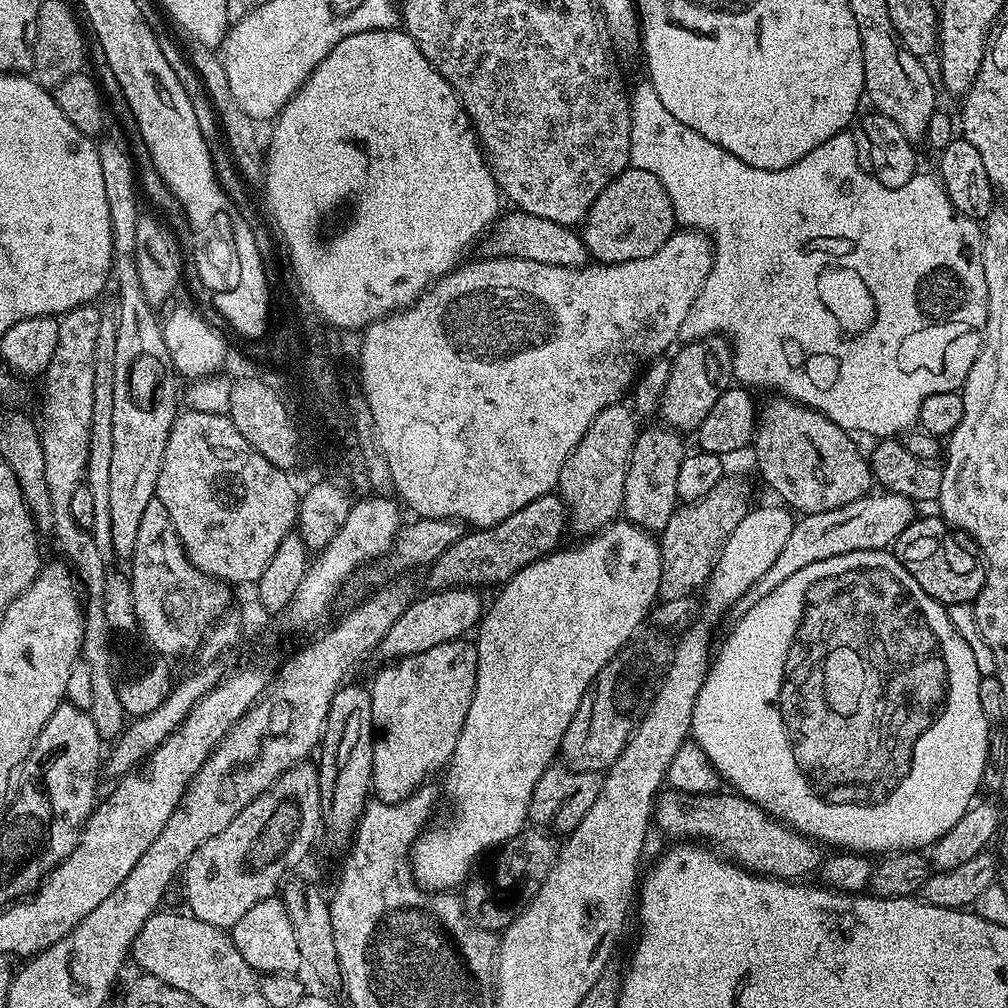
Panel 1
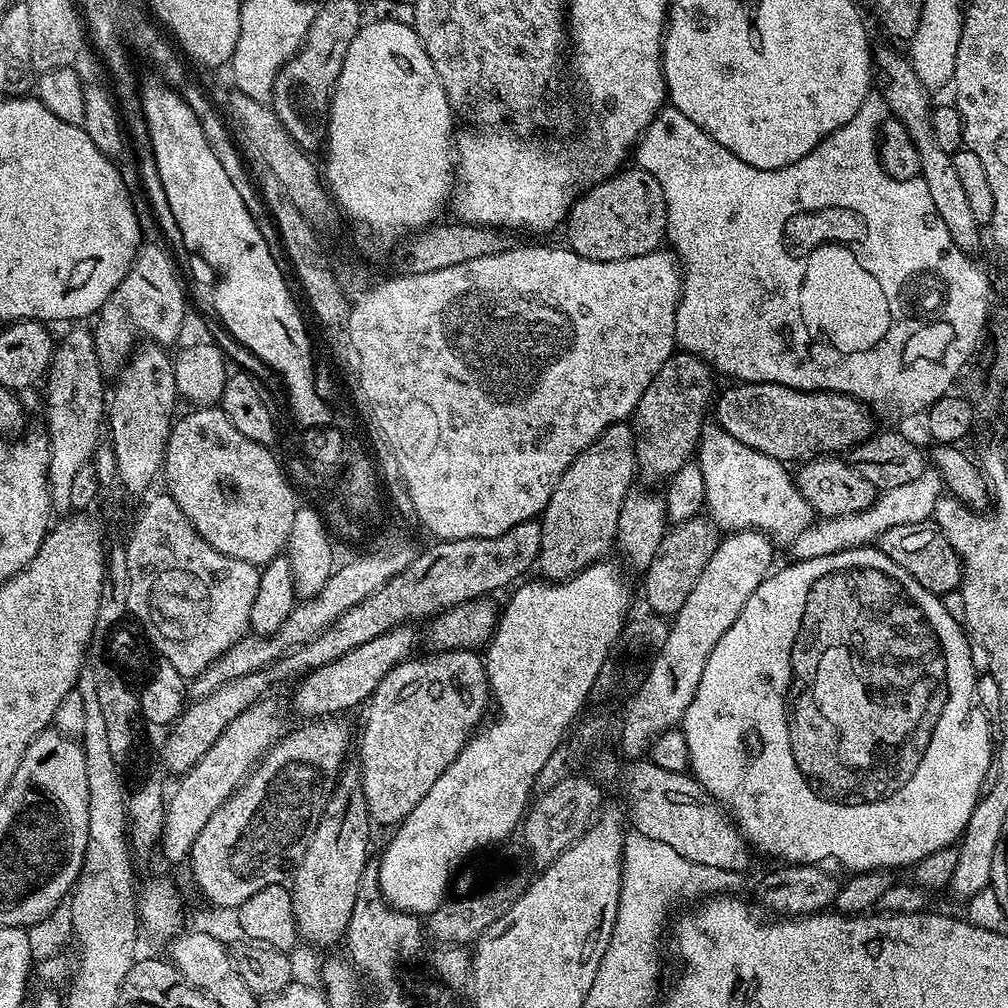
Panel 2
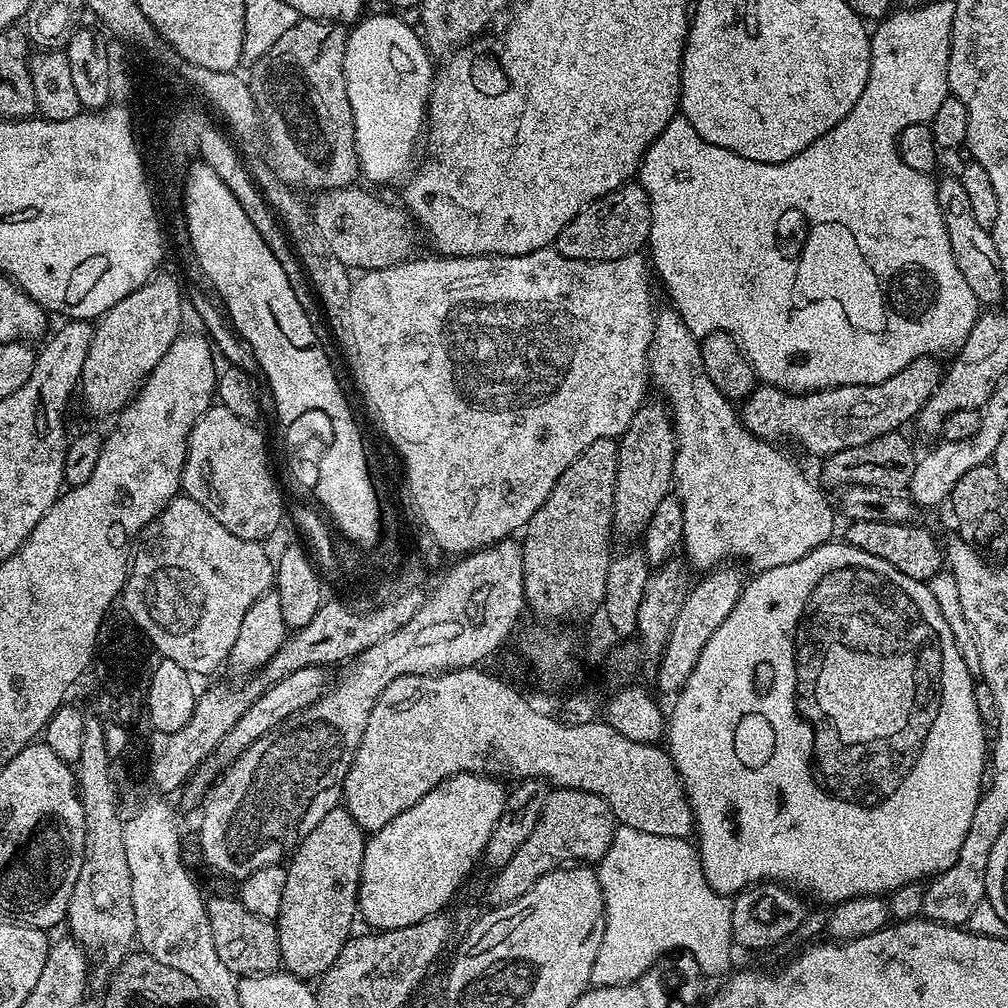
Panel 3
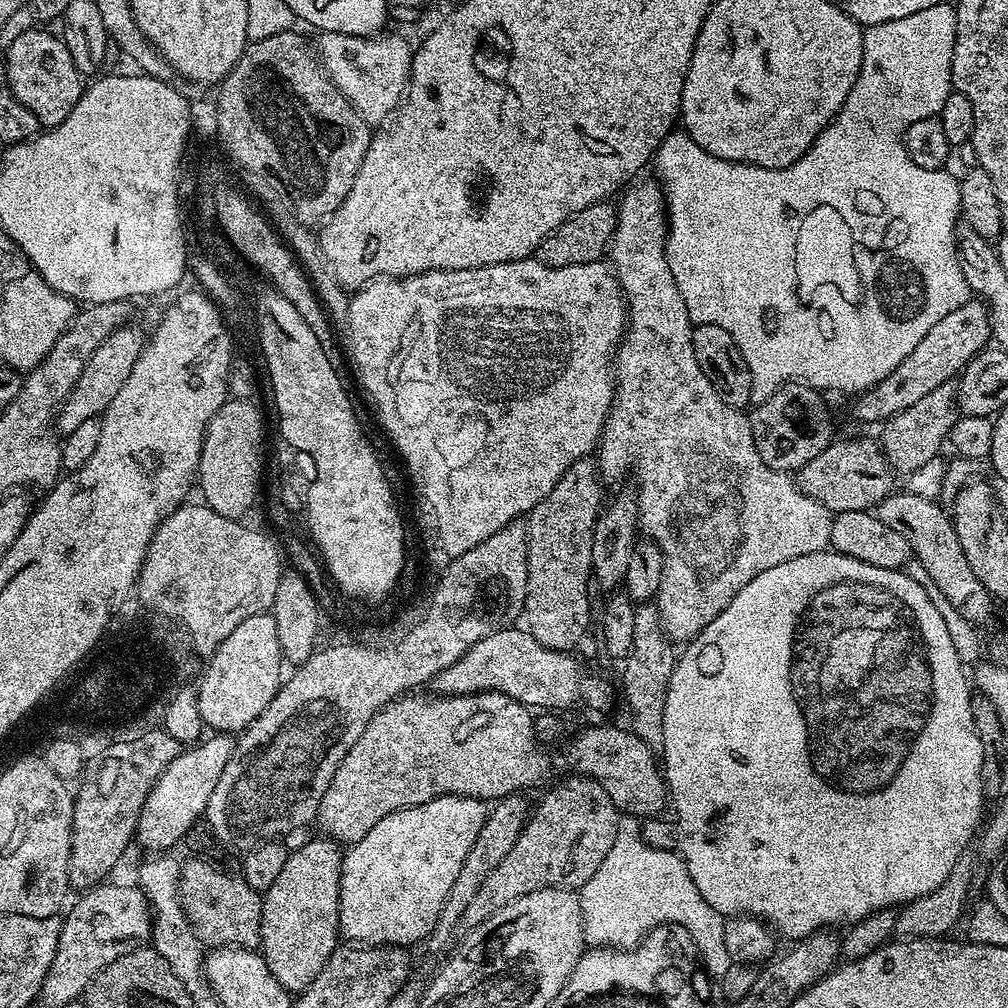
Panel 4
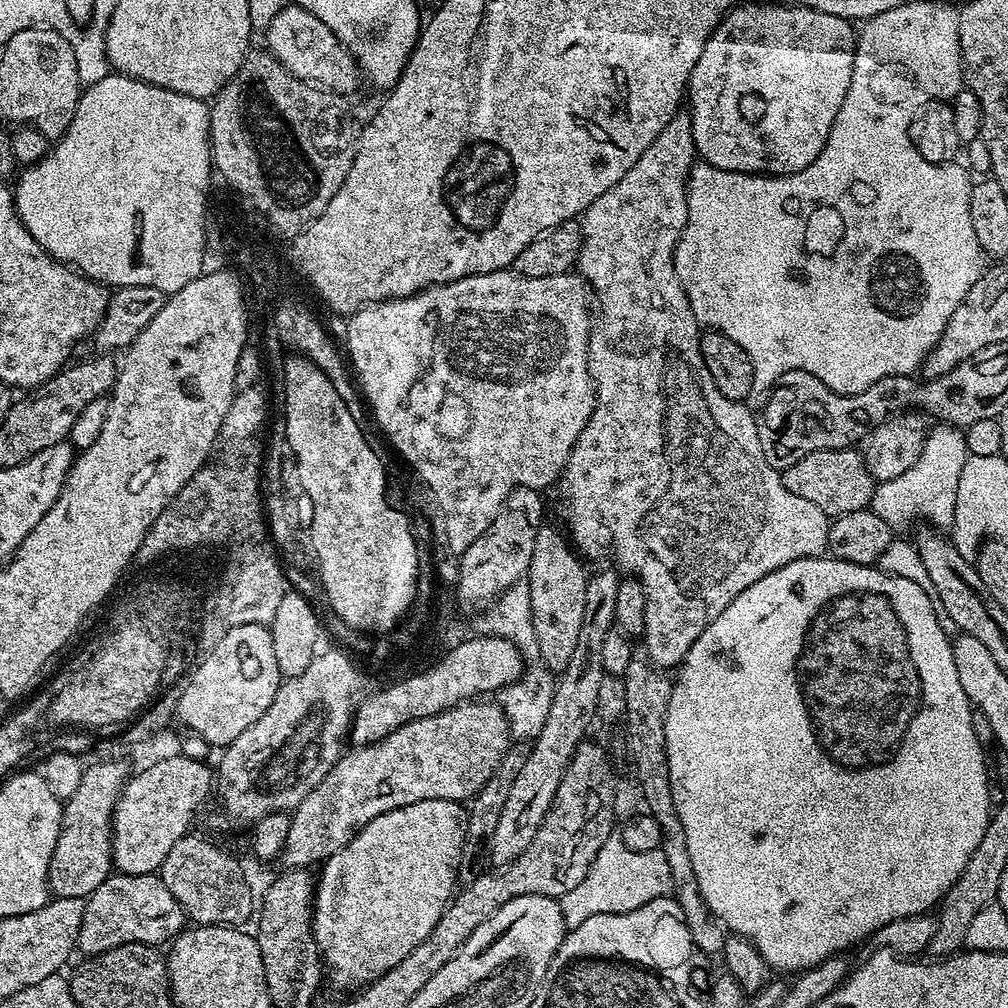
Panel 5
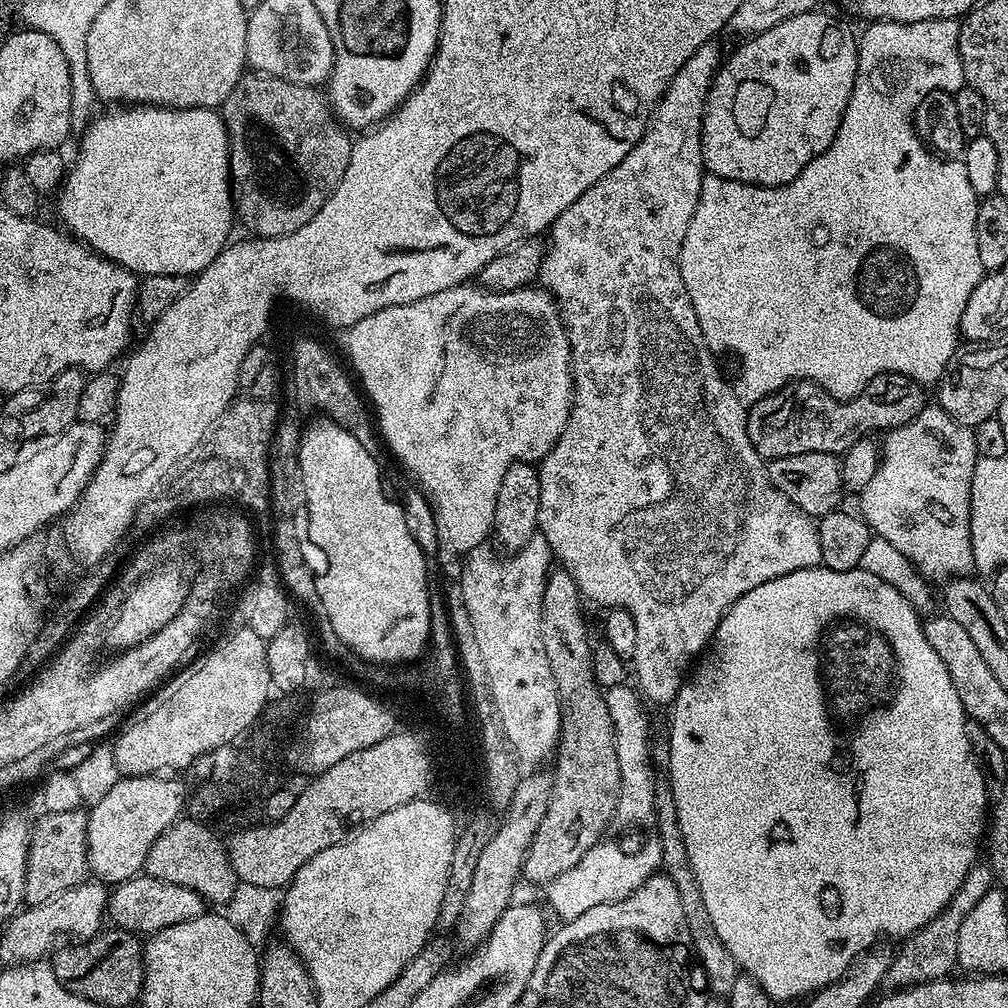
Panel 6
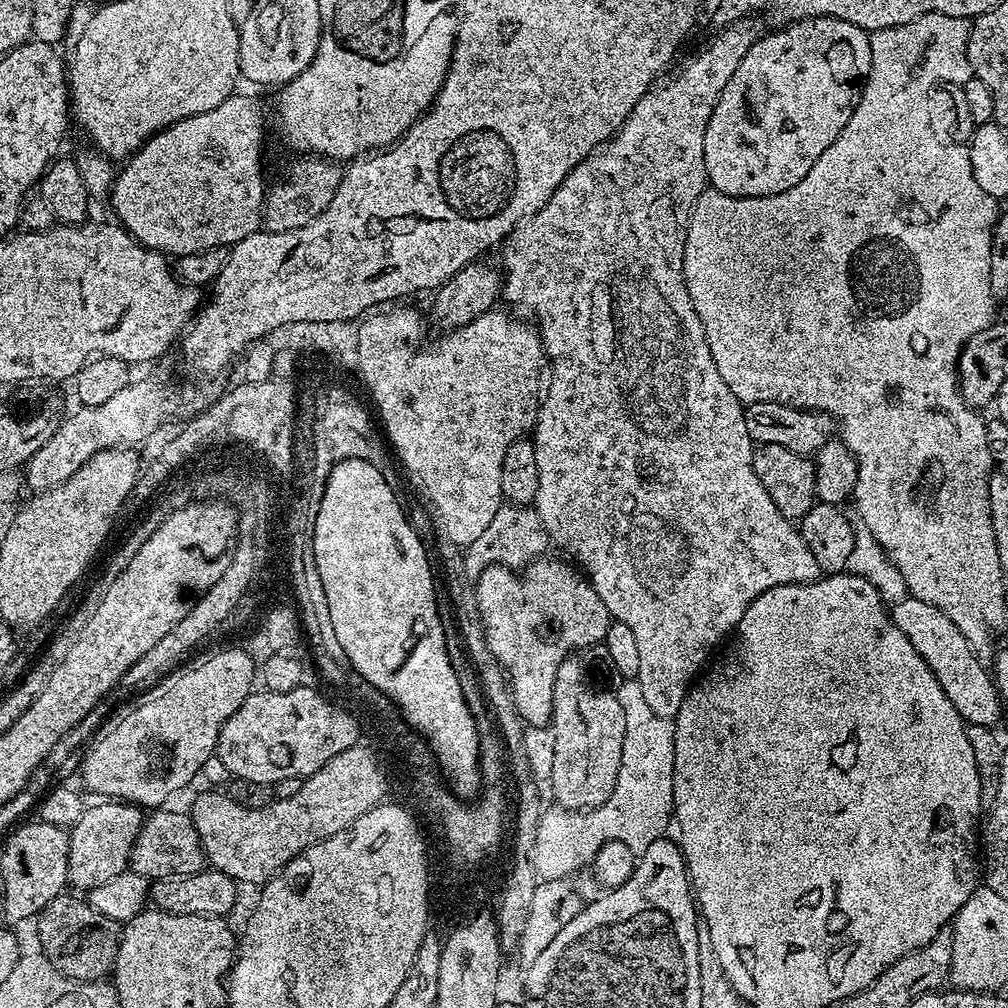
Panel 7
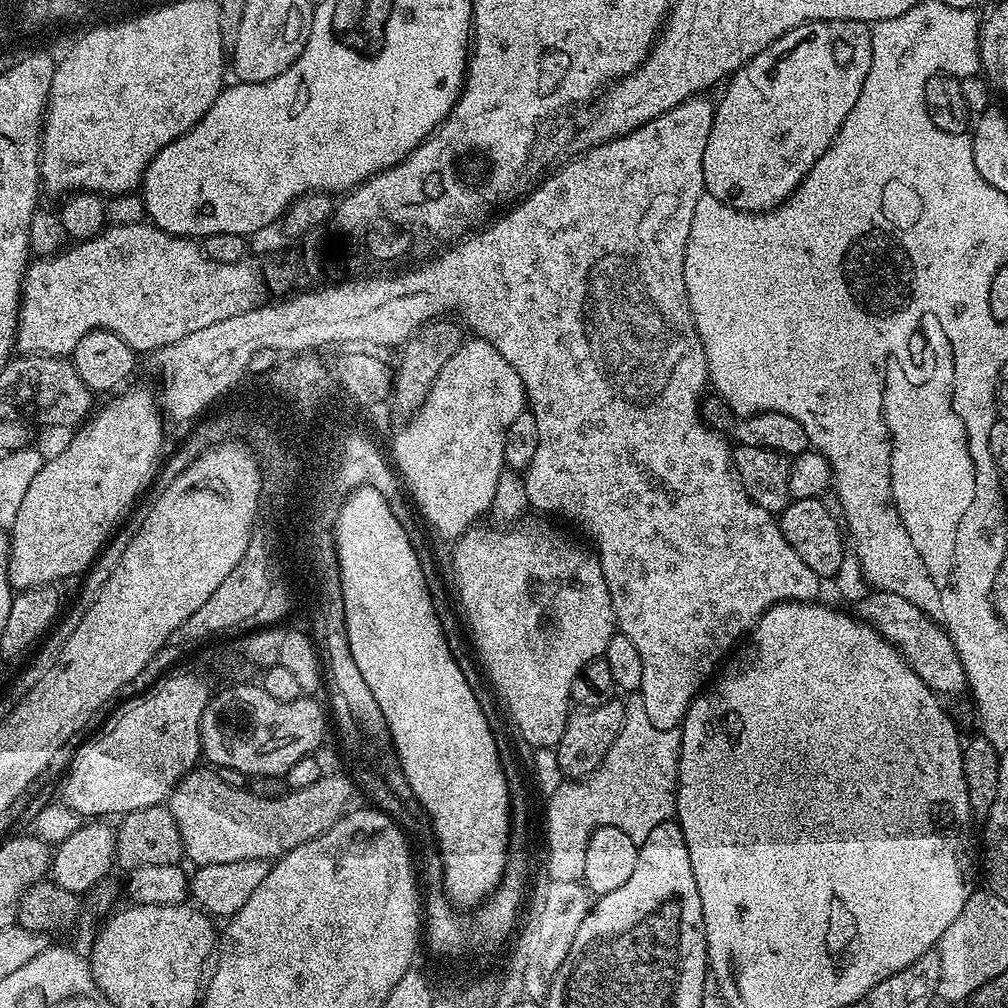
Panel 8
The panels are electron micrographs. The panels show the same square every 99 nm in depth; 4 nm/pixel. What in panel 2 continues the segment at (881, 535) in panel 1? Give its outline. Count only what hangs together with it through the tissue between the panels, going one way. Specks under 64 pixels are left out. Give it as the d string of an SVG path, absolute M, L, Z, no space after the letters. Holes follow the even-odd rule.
M925 470L914 478L914 482L902 482L902 486L885 488L877 495L876 500L866 510L846 514L845 516L830 516L813 522L790 546L791 559L809 560L822 558L826 554L845 552L847 548L863 548L871 545L879 536L886 534L892 526L910 526L910 522L932 520L940 497L945 495L944 479L935 470Z

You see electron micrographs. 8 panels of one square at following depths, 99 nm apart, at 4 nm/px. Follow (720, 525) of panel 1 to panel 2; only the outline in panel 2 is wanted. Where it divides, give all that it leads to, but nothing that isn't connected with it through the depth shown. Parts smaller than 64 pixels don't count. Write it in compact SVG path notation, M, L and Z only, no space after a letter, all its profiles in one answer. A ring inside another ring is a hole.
M703 515L683 520L681 524L672 524L669 527L658 546L658 554L654 562L650 562L648 571L642 576L644 600L653 613L671 618L678 610L682 610L682 602L686 602L690 590L694 590L694 582L698 582L698 574L702 574L706 562L710 562L710 554L714 554L721 539L721 533L716 525Z

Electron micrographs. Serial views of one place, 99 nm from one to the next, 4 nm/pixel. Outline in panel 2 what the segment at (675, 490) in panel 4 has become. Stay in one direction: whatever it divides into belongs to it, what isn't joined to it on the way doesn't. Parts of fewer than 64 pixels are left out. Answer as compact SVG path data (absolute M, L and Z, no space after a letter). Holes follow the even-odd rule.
M715 422L705 423L700 431L698 463L702 478L706 478L704 507L717 529L729 533L754 528L764 533L773 545L791 546L794 538L814 522L810 502L802 498L793 473L784 469L785 461L742 446L738 438L730 438Z

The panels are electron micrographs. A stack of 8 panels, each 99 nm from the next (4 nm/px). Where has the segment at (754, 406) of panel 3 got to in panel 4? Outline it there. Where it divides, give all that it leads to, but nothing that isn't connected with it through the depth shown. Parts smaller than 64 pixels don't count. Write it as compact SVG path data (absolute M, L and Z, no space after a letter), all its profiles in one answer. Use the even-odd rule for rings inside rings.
M969 298L962 306L950 310L946 318L941 318L926 333L926 338L882 378L874 387L859 393L852 404L852 412L860 420L872 424L875 420L887 422L902 410L914 406L918 398L930 394L930 390L938 390L938 386L955 381L979 352L989 347L992 327L988 321L988 306L983 299Z

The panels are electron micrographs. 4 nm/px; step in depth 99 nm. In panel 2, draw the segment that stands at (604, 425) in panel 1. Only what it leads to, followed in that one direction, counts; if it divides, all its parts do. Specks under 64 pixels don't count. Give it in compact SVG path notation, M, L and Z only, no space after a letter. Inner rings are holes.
M621 422L610 426L601 434L594 443L562 474L554 494L550 494L550 502L544 508L539 517L540 529L542 530L542 546L540 556L536 559L535 567L540 568L539 575L548 582L559 582L574 576L583 568L591 564L601 563L608 551L613 551L616 543L616 531L618 530L618 514L622 514L622 502L626 494L634 487L632 475L637 475L636 466L636 439L632 436L632 425L628 422Z

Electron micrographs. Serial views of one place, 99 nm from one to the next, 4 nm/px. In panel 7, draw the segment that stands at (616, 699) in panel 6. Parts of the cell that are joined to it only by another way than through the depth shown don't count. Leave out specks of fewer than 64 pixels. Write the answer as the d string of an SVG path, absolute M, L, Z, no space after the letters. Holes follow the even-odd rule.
M621 679L615 685L614 695L618 698L623 712L626 713L626 738L622 738L622 760L618 766L618 778L614 790L602 806L587 810L573 810L559 806L548 806L543 809L541 821L538 822L538 854L534 870L540 880L568 880L575 872L586 869L599 852L599 848L611 840L624 842L635 854L644 852L655 840L661 839L664 832L674 820L672 799L674 798L674 734L673 721L658 718L654 710L646 703L642 695L640 681Z

